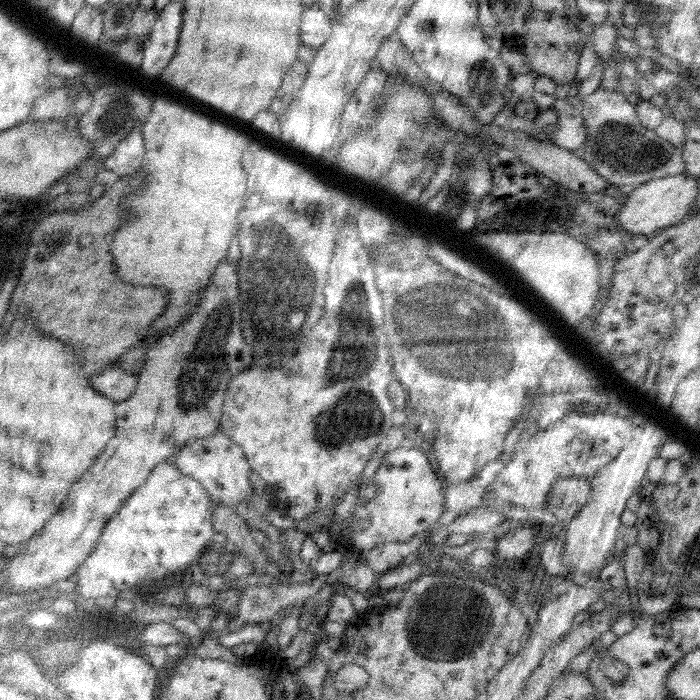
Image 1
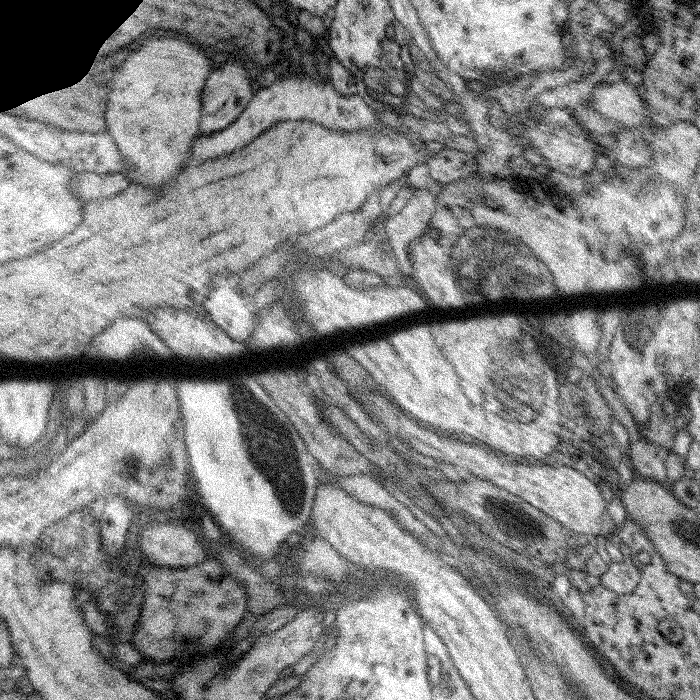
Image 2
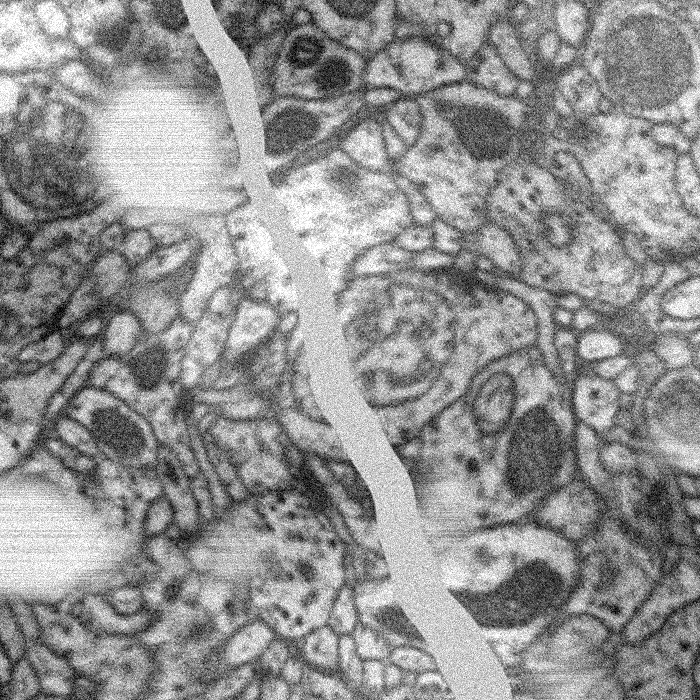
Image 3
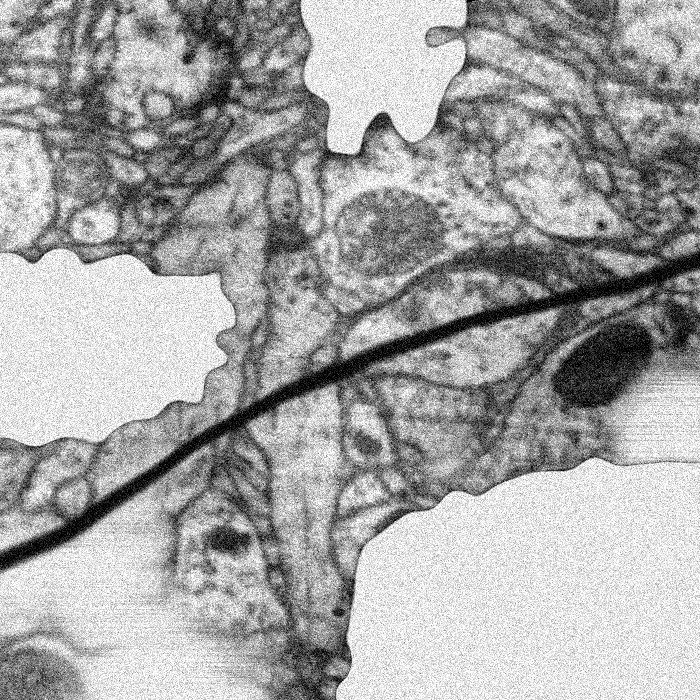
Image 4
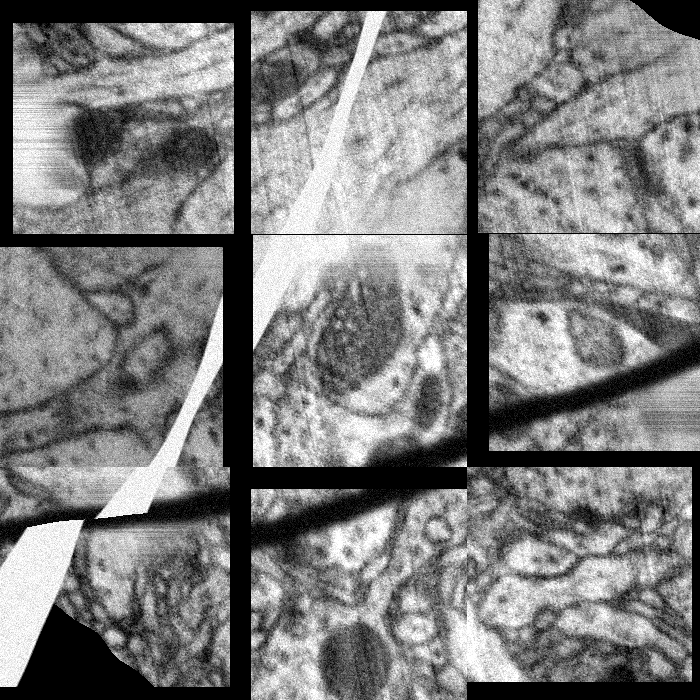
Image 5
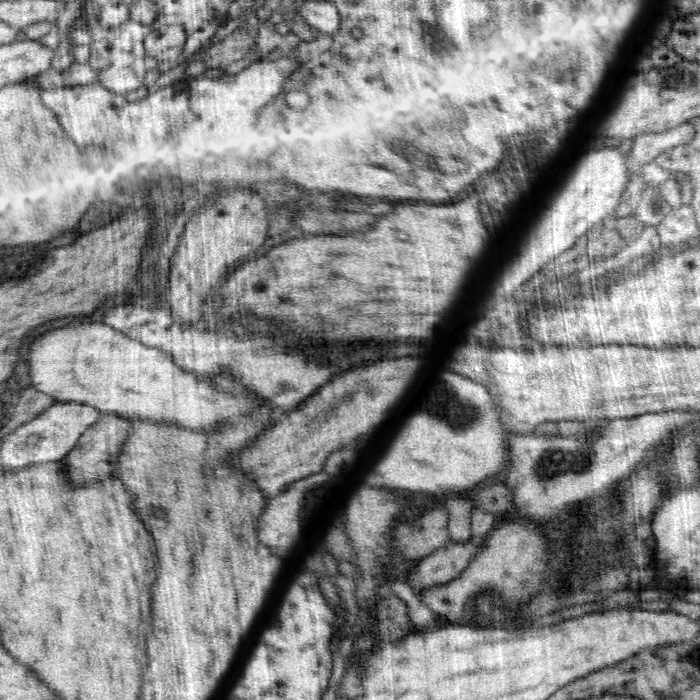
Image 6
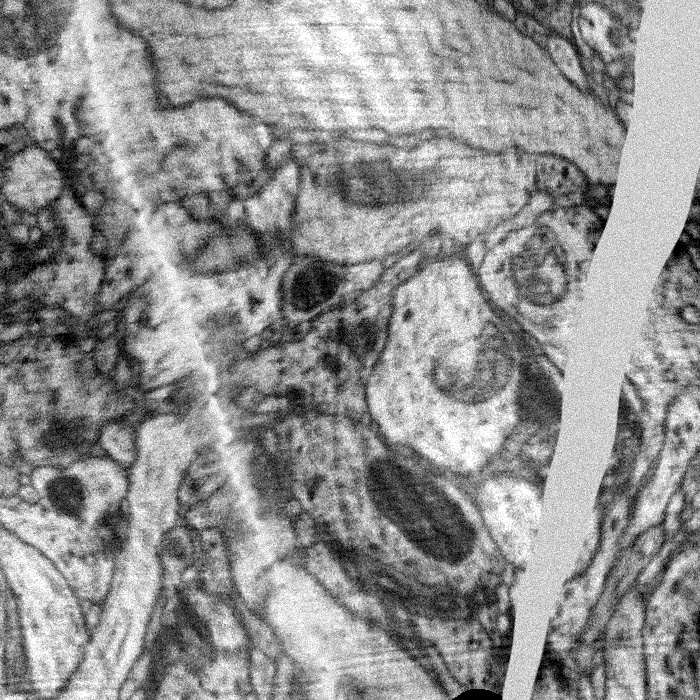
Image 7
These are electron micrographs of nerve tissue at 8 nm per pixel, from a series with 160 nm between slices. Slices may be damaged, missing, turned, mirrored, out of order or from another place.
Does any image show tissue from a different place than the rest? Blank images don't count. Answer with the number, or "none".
3

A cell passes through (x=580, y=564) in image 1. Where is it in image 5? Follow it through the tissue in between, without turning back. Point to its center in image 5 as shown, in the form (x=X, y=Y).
(x=515, y=600)

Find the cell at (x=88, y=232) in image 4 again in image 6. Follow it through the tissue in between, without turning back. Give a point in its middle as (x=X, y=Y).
(x=222, y=114)

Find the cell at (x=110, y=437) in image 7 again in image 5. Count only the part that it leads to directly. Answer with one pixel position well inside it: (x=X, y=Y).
(x=417, y=629)

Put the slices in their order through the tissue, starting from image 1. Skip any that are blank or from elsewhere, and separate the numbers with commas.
1, 5, 7, 4, 2, 6

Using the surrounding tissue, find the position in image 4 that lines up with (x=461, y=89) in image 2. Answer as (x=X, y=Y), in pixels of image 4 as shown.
(x=219, y=139)

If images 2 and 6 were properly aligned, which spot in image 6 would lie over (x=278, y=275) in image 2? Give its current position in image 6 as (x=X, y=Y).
(x=294, y=293)

